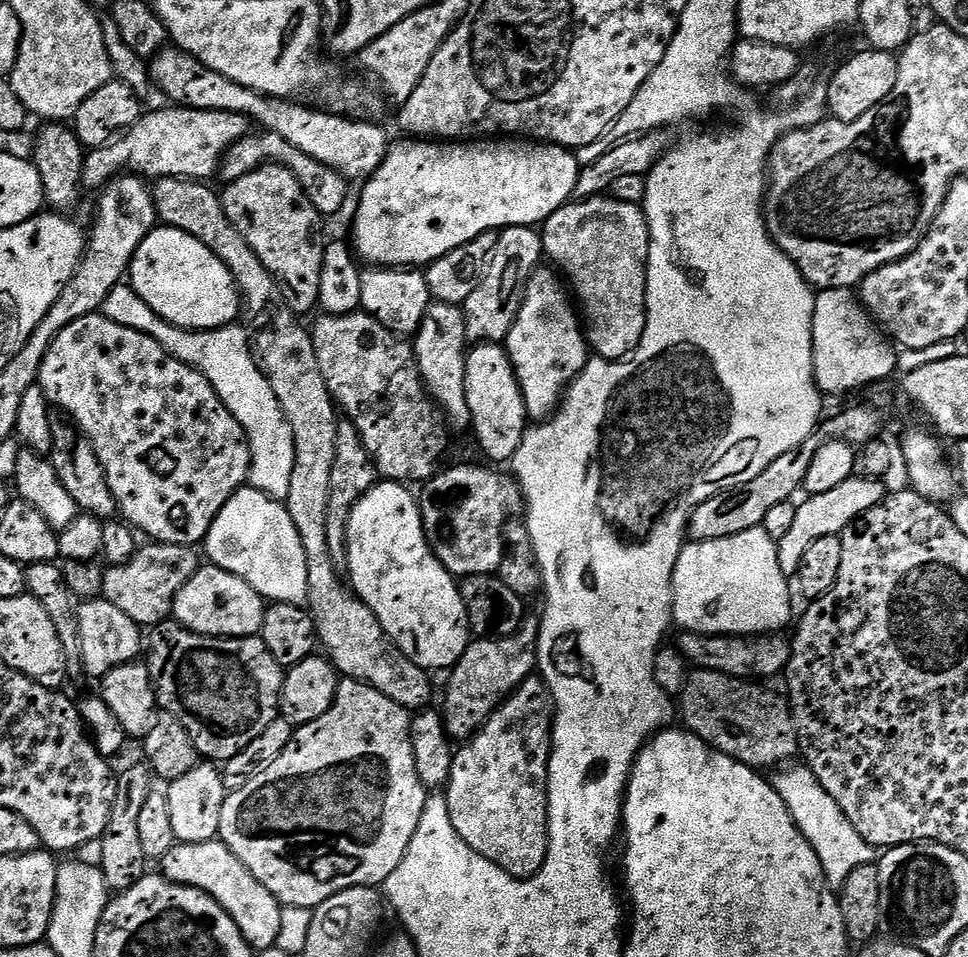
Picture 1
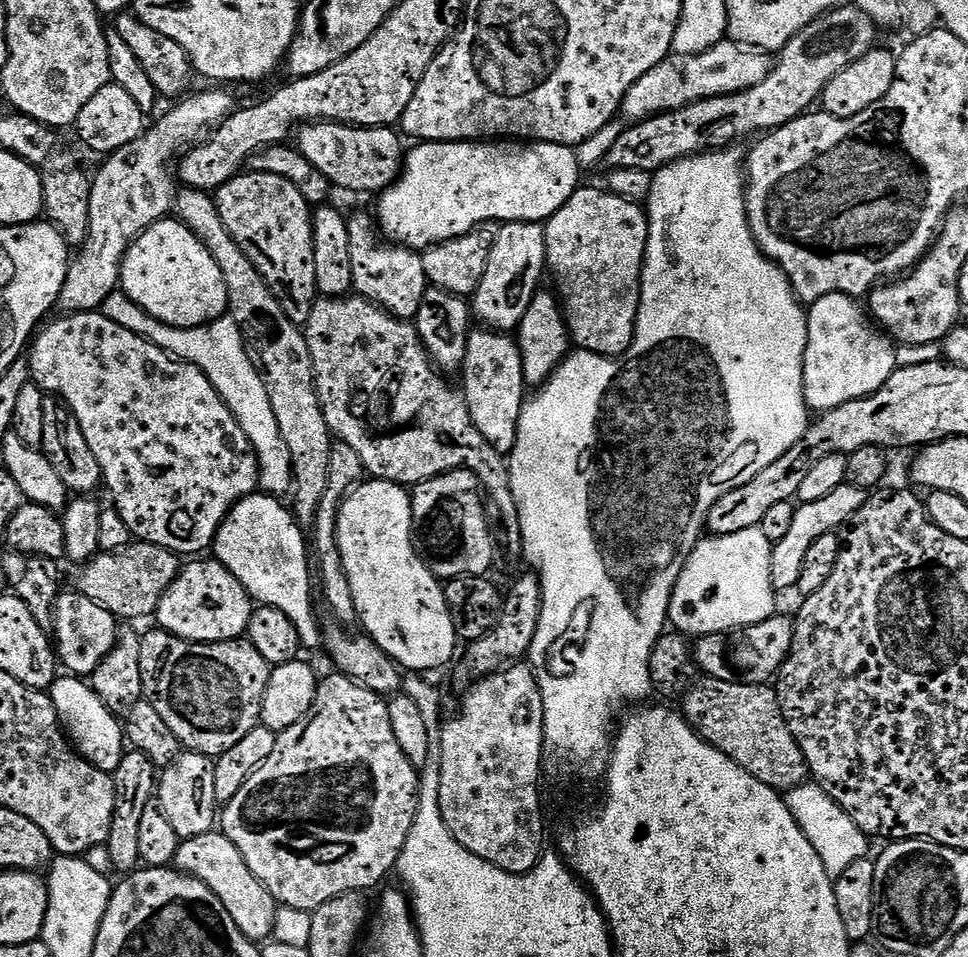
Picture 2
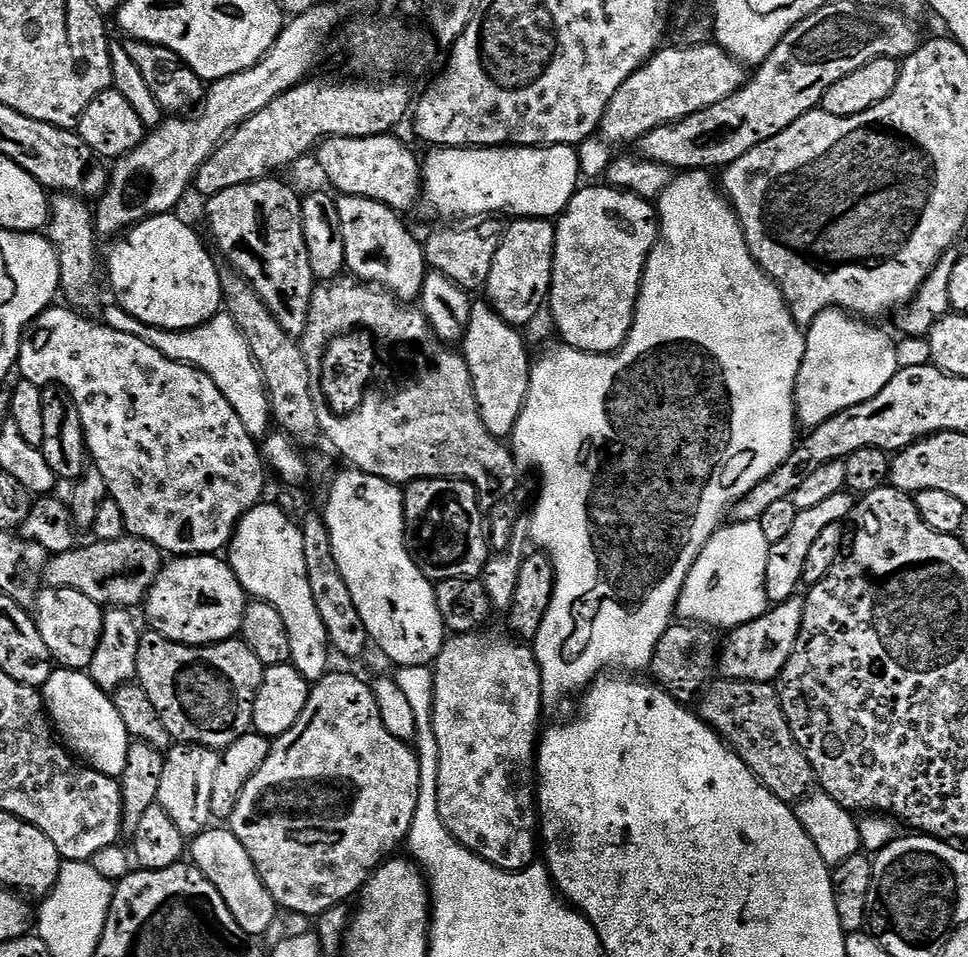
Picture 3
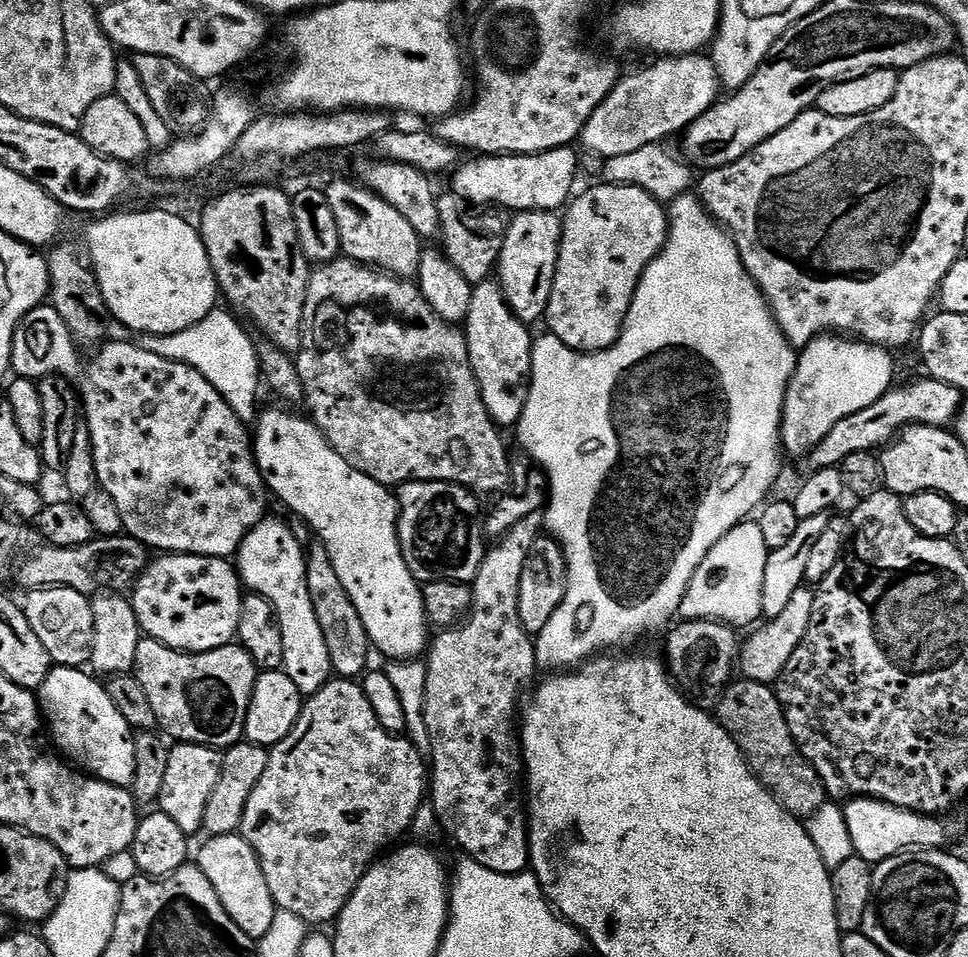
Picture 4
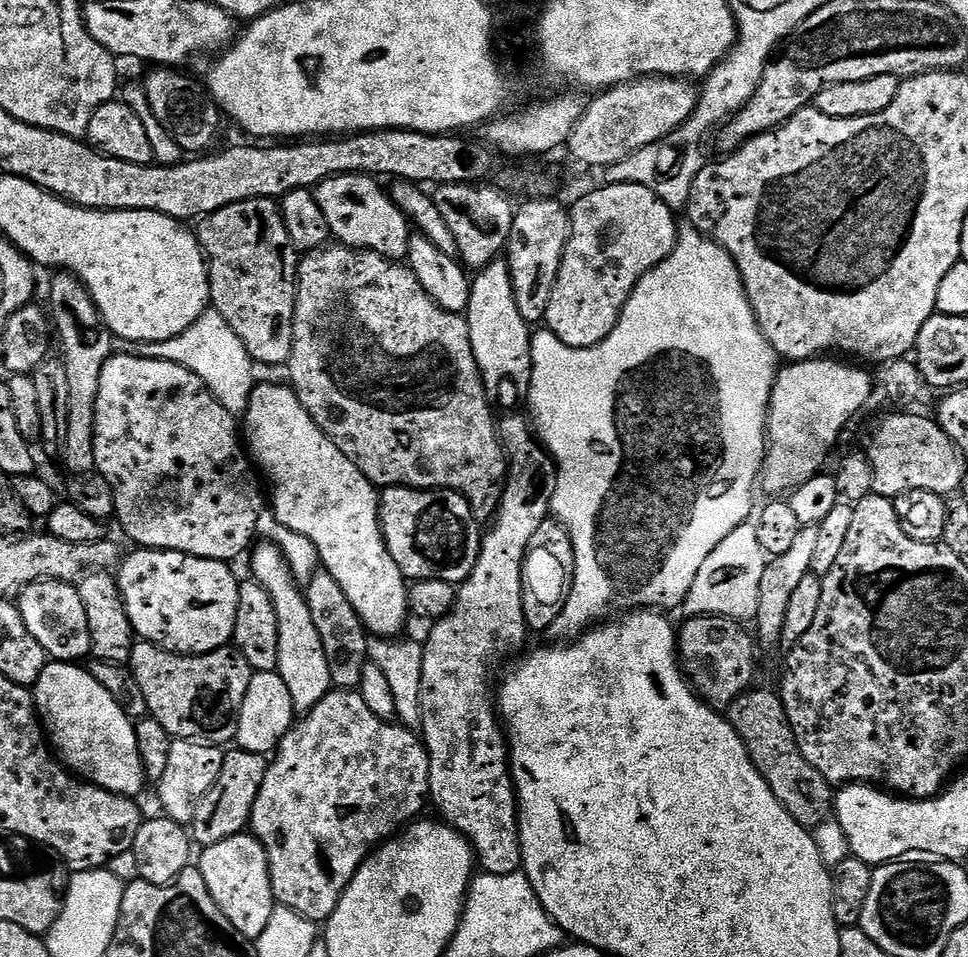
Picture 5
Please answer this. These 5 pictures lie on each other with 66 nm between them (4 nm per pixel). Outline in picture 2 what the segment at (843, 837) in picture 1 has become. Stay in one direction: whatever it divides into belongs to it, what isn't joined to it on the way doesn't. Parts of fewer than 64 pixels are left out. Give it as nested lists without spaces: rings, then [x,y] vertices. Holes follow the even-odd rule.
[[[805,782],[799,788],[793,788],[787,793],[786,803],[790,814],[806,834],[810,846],[818,850],[818,858],[822,858],[828,876],[841,876],[850,867],[850,862],[858,862],[869,855],[870,837],[853,822],[846,810],[842,810],[842,806],[838,806],[838,802],[834,802],[834,798],[820,789],[819,784]]]

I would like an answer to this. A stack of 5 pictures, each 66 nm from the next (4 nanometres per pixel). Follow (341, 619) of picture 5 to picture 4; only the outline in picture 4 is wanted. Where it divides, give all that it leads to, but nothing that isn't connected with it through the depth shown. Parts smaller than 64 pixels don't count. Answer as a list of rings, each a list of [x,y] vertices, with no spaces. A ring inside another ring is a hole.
[[[312,542],[306,548],[306,590],[310,590],[310,602],[314,605],[318,626],[322,626],[326,650],[330,650],[333,673],[340,678],[363,677],[369,671],[368,655],[373,655],[374,645],[366,634],[362,614],[358,614],[354,602],[350,602],[350,594],[346,594],[346,586],[338,582],[338,573],[334,571],[334,562],[330,562],[326,546],[319,542]]]

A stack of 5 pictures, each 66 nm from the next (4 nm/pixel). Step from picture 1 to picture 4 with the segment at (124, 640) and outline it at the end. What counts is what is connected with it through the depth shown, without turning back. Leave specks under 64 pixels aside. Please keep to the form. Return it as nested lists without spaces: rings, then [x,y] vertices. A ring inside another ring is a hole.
[[[34,588],[27,596],[28,601],[23,601],[22,604],[24,613],[34,634],[38,634],[42,646],[46,646],[53,665],[83,669],[91,661],[94,650],[94,614],[91,599],[85,593],[69,588]]]

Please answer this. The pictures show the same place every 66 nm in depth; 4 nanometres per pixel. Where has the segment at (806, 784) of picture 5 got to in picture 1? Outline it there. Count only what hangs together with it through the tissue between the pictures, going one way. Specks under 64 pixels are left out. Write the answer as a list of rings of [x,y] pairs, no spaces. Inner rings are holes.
[[[696,670],[684,681],[684,688],[678,694],[678,716],[684,719],[683,727],[703,740],[709,748],[726,754],[748,768],[765,770],[788,760],[798,752],[798,736],[790,723],[790,712],[785,701],[772,692],[759,688],[756,682],[741,682],[721,675],[720,672]]]

